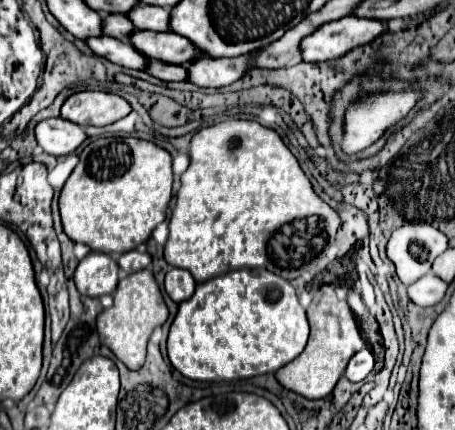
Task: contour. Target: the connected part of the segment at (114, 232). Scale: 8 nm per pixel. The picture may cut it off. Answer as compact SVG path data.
M104 137L96 139L84 147L80 153L80 163L68 177L66 185L60 193L60 215L66 235L76 241L88 245L92 251L102 253L126 253L136 249L140 243L152 235L152 231L166 219L168 203L172 199L172 157L166 149L144 141L144 139L120 139L120 137Z

